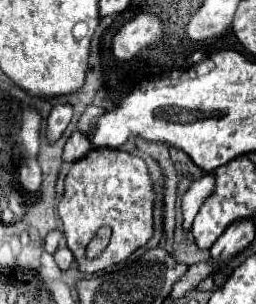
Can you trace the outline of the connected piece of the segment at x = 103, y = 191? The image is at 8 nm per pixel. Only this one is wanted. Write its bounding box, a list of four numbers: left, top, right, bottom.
[58,149,154,273]

